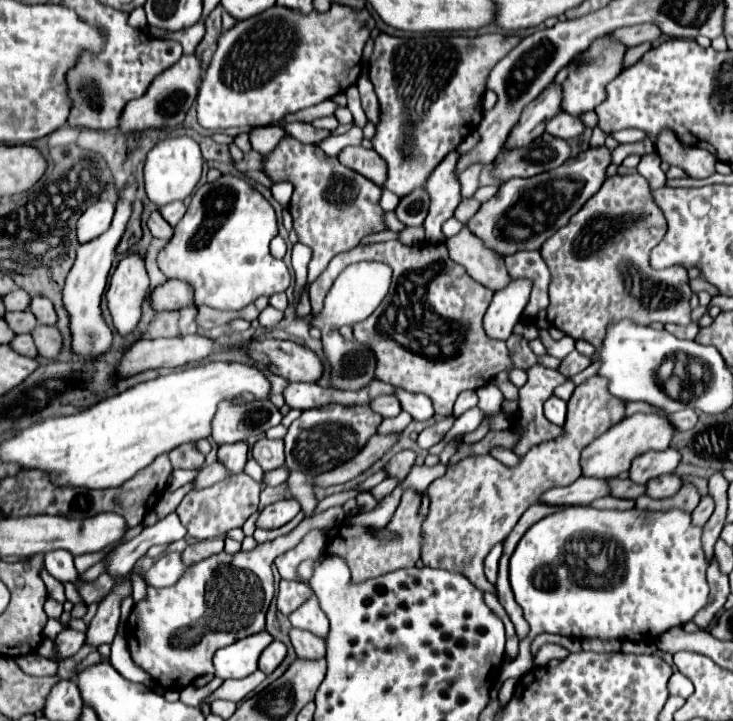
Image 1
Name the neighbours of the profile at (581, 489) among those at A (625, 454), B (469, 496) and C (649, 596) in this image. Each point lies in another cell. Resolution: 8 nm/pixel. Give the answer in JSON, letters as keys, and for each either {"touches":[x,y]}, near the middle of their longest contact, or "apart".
{"A":{"touches":[593,476]},"B":{"touches":[558,486]},"C":{"touches":[576,505]}}

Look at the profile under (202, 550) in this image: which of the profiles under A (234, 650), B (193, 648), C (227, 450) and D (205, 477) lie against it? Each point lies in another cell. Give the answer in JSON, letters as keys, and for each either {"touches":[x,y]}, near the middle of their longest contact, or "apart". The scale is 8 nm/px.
{"A":"apart","B":{"touches":[206,557]},"C":"apart","D":"apart"}

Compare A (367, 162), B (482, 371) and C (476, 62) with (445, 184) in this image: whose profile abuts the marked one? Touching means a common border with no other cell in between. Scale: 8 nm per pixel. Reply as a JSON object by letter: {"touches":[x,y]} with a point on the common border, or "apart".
{"A":"apart","B":{"touches":[434,242]},"C":{"touches":[437,165]}}

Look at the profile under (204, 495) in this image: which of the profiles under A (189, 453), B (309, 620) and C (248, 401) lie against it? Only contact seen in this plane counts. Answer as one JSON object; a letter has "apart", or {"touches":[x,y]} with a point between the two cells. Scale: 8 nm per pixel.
{"A":"apart","B":"apart","C":"apart"}

